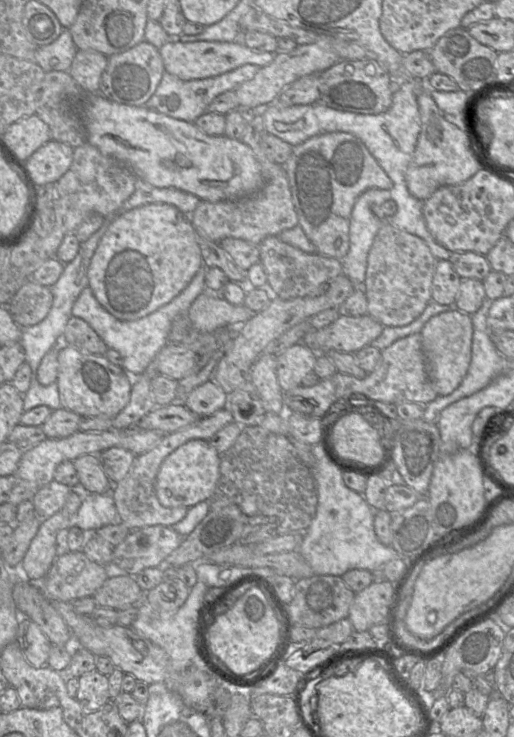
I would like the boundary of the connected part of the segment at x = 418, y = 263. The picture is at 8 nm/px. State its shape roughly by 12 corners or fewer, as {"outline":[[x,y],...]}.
{"outline":[[384,224],[362,289],[368,315],[406,326],[431,301],[437,260]]}

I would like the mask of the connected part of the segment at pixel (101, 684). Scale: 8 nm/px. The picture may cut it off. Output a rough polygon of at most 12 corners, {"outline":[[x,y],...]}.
{"outline":[[108,677],[78,678],[76,699],[86,712],[111,700]]}

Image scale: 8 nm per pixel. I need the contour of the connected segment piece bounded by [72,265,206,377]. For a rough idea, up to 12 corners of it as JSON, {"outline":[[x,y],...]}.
{"outline":[[202,265],[172,301],[119,320],[82,290],[72,316],[86,321],[123,369],[141,375],[169,343],[173,321],[205,291]]}

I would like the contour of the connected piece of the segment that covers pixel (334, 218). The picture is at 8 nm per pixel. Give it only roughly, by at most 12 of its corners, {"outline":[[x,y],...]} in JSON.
{"outline":[[324,133],[282,166],[298,225],[342,260],[358,196],[392,181],[363,142]]}

